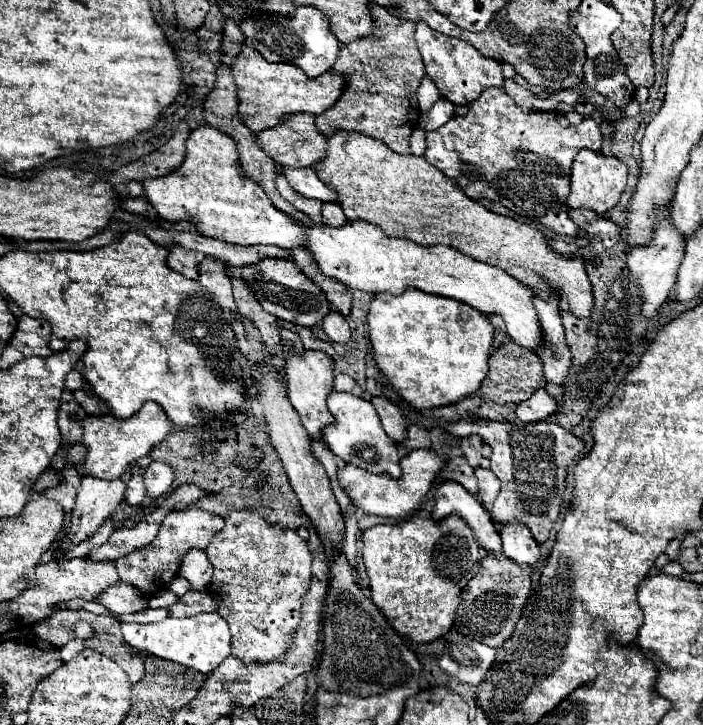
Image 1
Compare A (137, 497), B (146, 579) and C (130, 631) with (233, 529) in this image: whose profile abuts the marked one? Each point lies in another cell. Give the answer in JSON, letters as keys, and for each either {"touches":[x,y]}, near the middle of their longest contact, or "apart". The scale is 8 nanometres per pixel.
{"A":"apart","B":{"touches":[215,534]},"C":{"touches":[229,630]}}

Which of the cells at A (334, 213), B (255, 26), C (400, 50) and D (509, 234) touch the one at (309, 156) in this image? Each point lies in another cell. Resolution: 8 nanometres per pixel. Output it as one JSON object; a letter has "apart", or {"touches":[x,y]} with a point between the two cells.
{"A":"apart","B":"apart","C":{"touches":[318,128]},"D":{"touches":[326,153]}}

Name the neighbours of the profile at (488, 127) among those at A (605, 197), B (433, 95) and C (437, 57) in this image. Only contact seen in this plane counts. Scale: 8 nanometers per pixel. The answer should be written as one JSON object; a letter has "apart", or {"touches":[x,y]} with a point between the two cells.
{"A":{"touches":[570,172]},"B":"apart","C":{"touches":[483,91]}}

